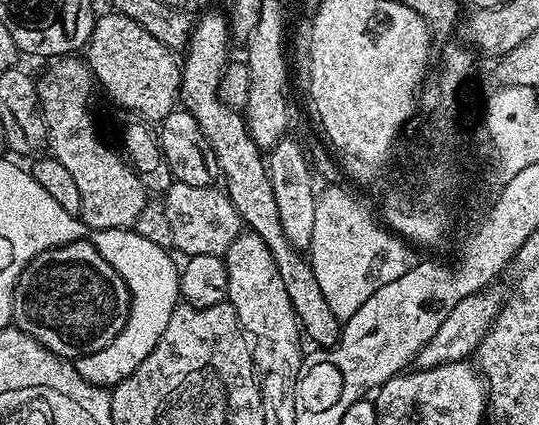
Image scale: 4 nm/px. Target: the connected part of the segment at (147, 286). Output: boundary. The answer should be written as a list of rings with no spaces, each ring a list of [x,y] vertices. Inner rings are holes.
[[[119,227],[97,231],[91,236],[90,242],[119,273],[122,281],[126,281],[128,292],[132,295],[128,323],[118,337],[114,337],[106,349],[75,360],[78,373],[87,383],[111,389],[126,381],[126,377],[130,377],[130,373],[134,373],[134,369],[138,369],[138,365],[142,365],[142,361],[154,353],[154,345],[158,345],[162,333],[166,333],[166,324],[170,322],[180,299],[180,273],[178,263],[168,256],[169,248],[146,241],[146,237],[139,235],[135,229]]]

